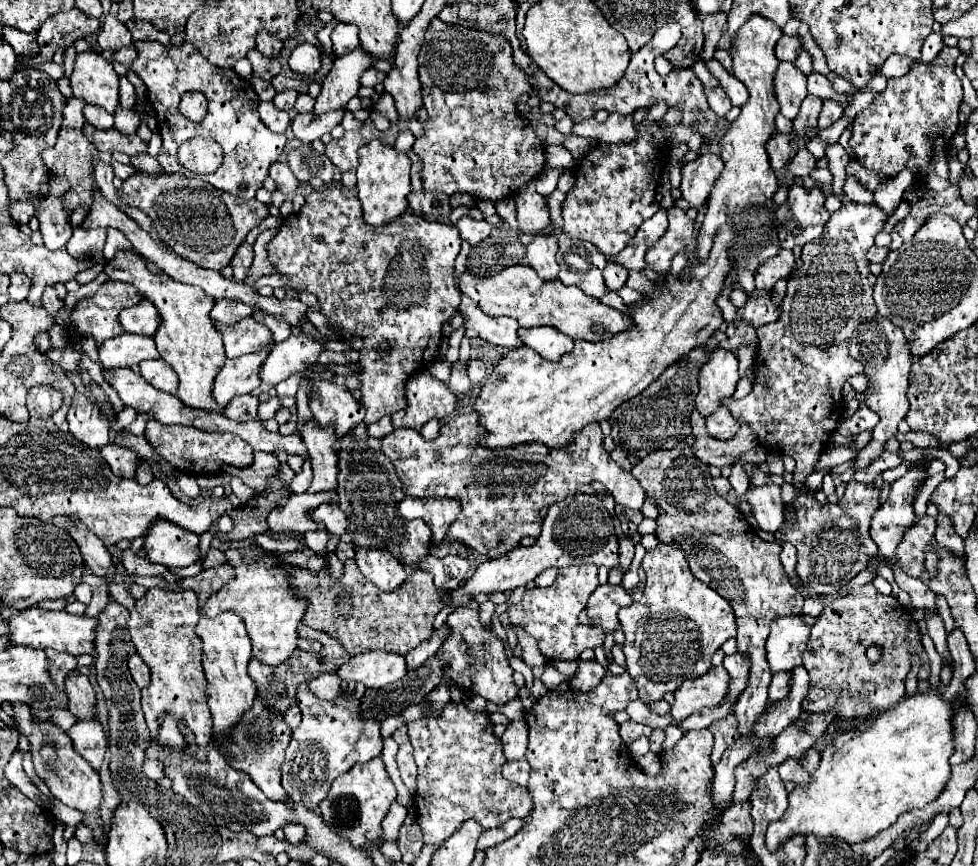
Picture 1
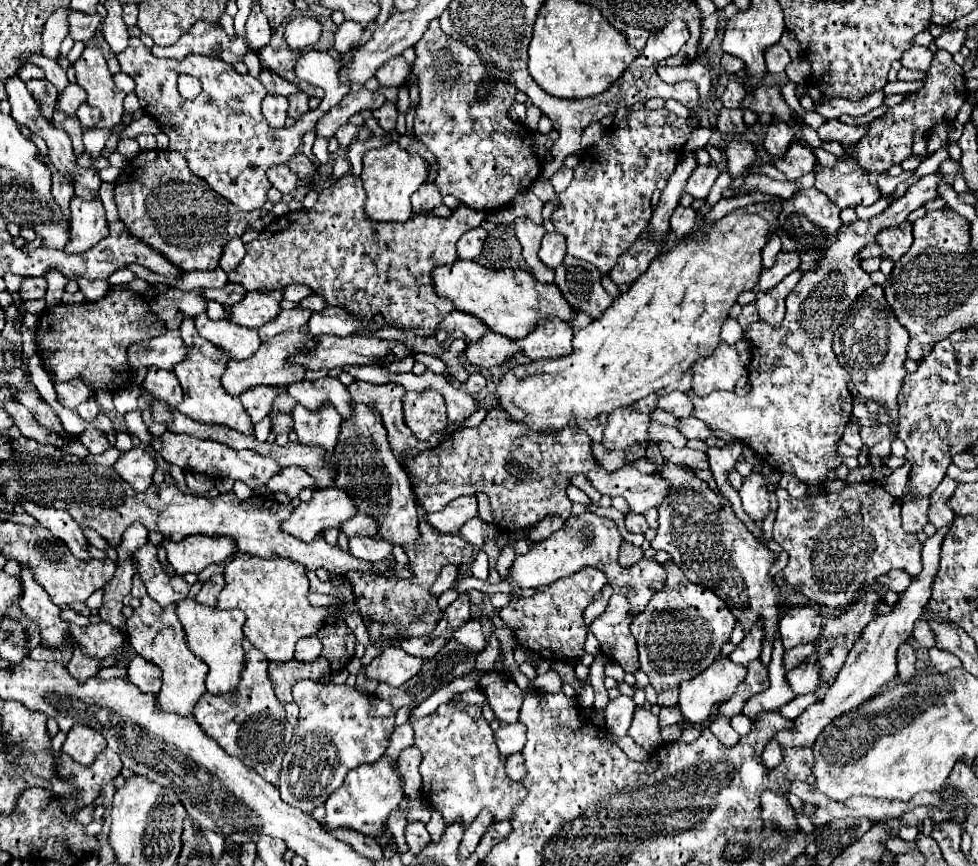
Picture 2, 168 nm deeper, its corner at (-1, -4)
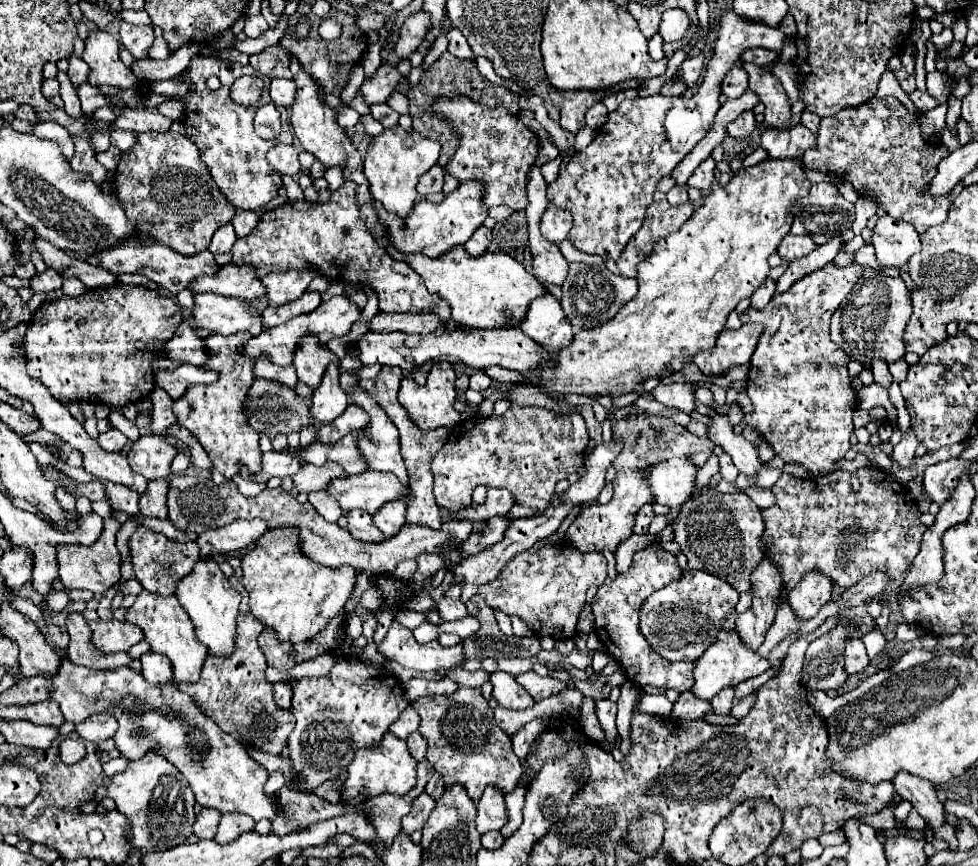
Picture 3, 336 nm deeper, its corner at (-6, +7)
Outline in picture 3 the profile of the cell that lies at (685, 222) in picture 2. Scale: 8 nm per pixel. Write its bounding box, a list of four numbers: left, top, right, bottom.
[667,186,689,206]

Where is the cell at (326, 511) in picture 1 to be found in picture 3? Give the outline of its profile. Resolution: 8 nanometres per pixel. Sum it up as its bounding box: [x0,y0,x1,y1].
[373,500,407,538]

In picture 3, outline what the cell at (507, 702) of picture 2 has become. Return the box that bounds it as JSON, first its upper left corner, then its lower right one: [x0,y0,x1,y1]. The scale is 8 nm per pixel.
[489,672,535,710]

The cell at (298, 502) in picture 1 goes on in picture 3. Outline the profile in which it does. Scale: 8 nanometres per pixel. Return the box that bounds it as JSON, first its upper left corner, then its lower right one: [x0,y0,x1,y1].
[327,470,407,514]

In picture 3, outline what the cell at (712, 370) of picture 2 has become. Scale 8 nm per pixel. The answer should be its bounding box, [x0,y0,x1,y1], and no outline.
[693,324,763,376]

